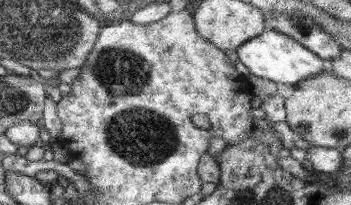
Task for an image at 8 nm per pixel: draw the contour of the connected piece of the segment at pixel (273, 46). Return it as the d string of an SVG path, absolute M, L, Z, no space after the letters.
M273 28L243 44L236 53L240 62L250 70L251 74L262 79L267 78L274 82L280 82L280 84L285 84L291 88L303 80L315 78L316 75L326 72L323 58L320 58L315 52L294 38L290 38L287 34L282 34Z

